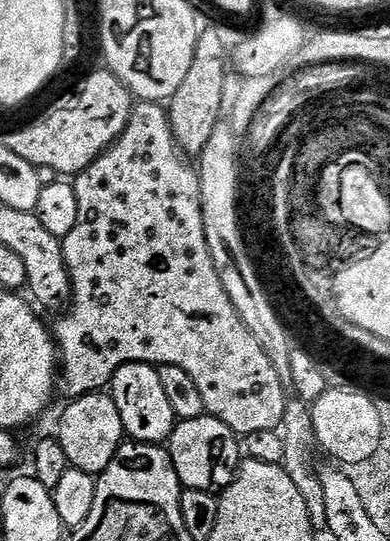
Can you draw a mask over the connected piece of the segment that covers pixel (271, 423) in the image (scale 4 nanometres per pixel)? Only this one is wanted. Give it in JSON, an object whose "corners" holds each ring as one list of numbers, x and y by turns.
{"corners":[[140,101,132,109,131,123,121,132,121,136,107,149,89,168,74,175,73,185,77,192,77,224,69,236,61,239,63,255,67,271,71,277,71,311,64,318,53,322,53,337,61,363,61,390,71,398,79,398,82,394,102,391,110,387,111,379,115,370,130,362,147,362,156,367,176,366,185,368,189,376,197,384,201,391,201,400,205,400,205,411,210,417,221,420,237,436,249,432,265,432,266,430,279,430,285,416,285,406,289,397,288,391,283,390,278,380,277,372,274,371,269,357,262,351,262,346,254,338,253,332,242,323,238,312,222,287,221,279,215,271,211,252,205,238,205,226,203,224,201,188,199,187,199,171,194,165,187,162,182,150,179,149,177,140,171,131,171,119,168,111,158,102]]}

